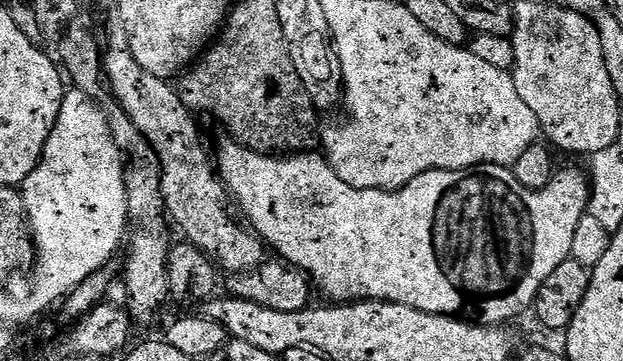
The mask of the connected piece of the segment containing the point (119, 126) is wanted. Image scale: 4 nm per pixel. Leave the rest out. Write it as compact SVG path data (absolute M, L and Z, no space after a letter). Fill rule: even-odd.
M119 105L113 106L113 111L107 112L108 124L112 130L114 141L118 145L118 149L126 156L126 170L124 172L124 190L126 192L126 211L130 216L130 223L136 228L131 228L130 239L132 235L132 244L128 247L128 264L124 267L122 280L128 294L126 310L133 320L138 324L148 323L160 310L164 307L164 302L169 302L168 294L168 248L170 246L170 238L168 239L168 227L170 231L170 223L166 218L164 209L164 198L160 192L160 162L154 153L154 149L146 141L146 137L142 137L142 133L138 129L138 125L134 125L134 121L122 110Z

